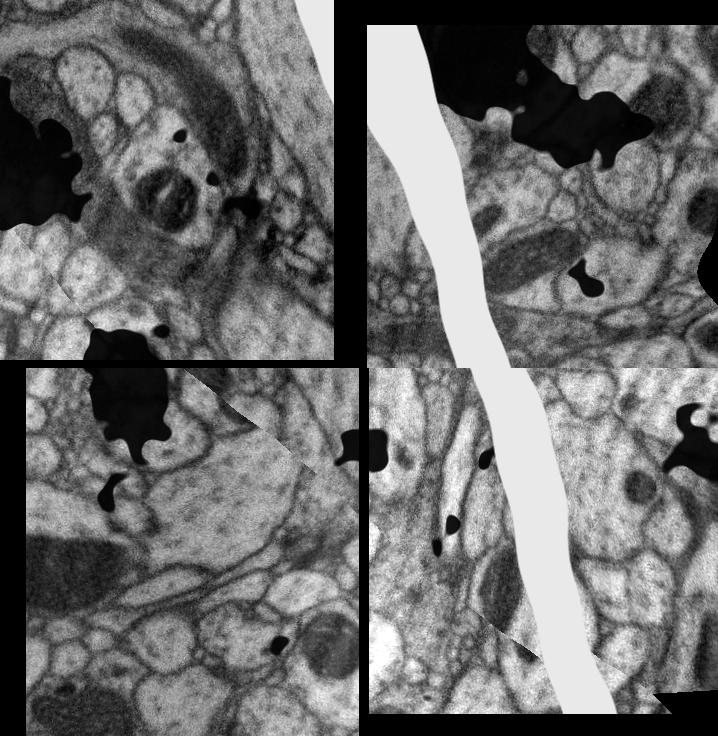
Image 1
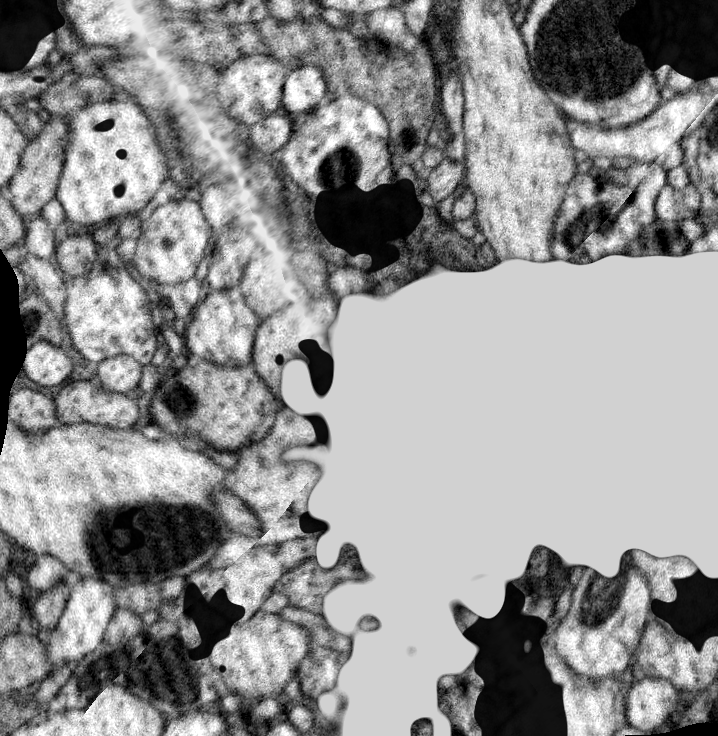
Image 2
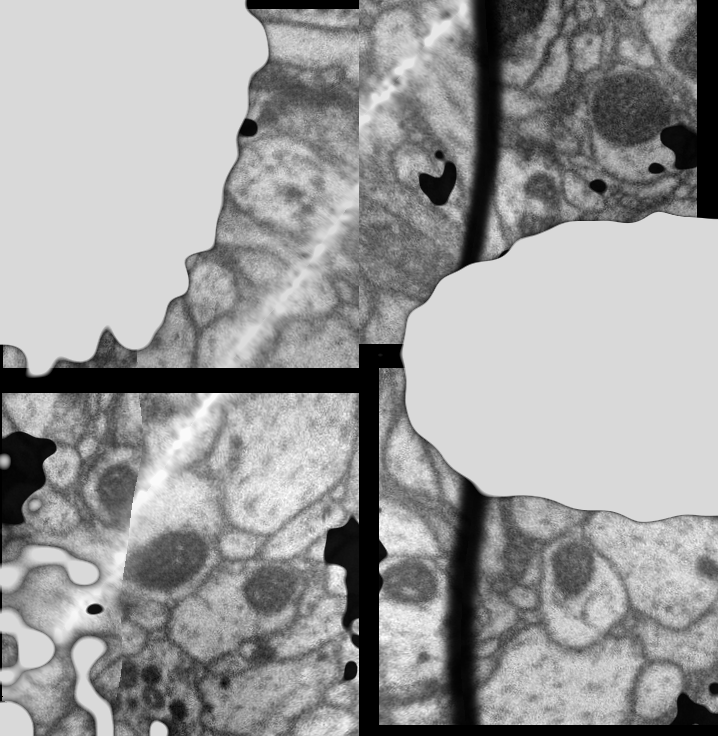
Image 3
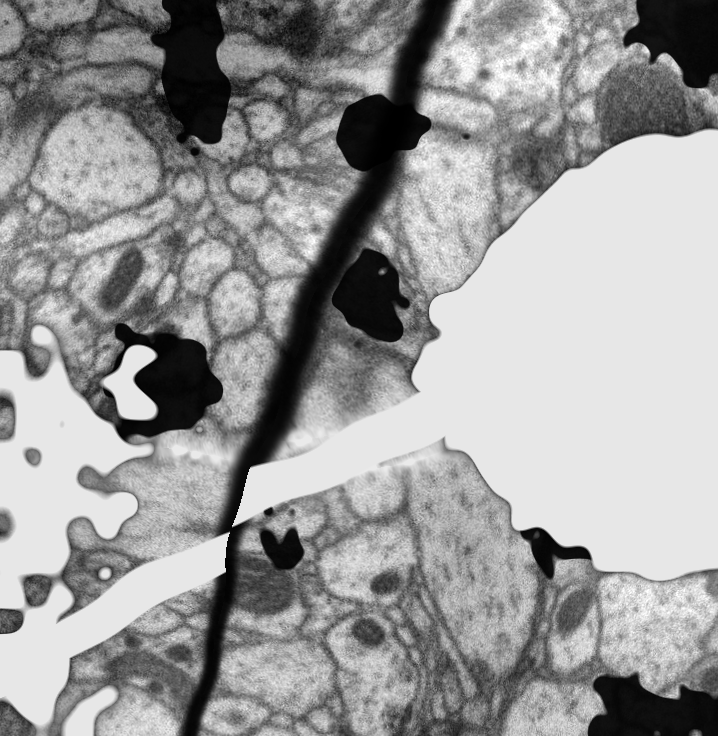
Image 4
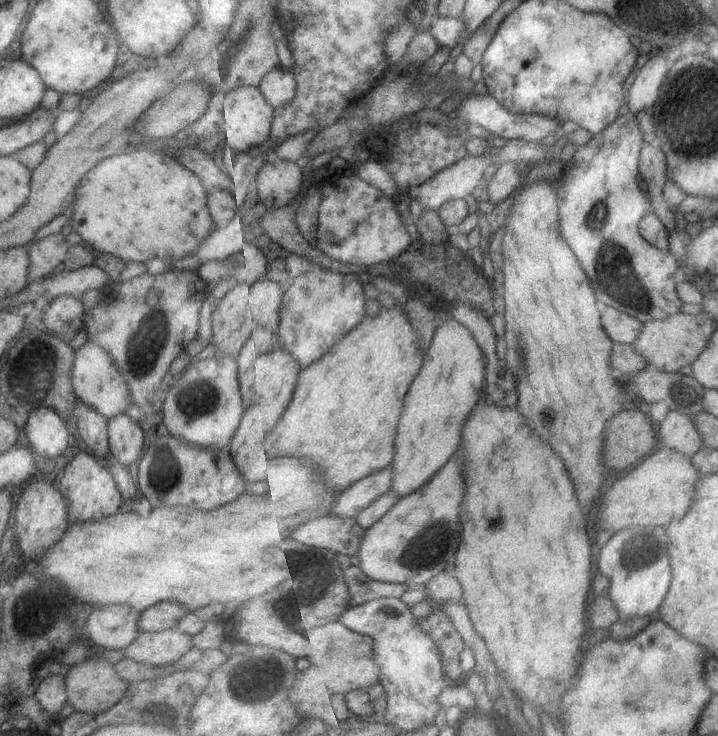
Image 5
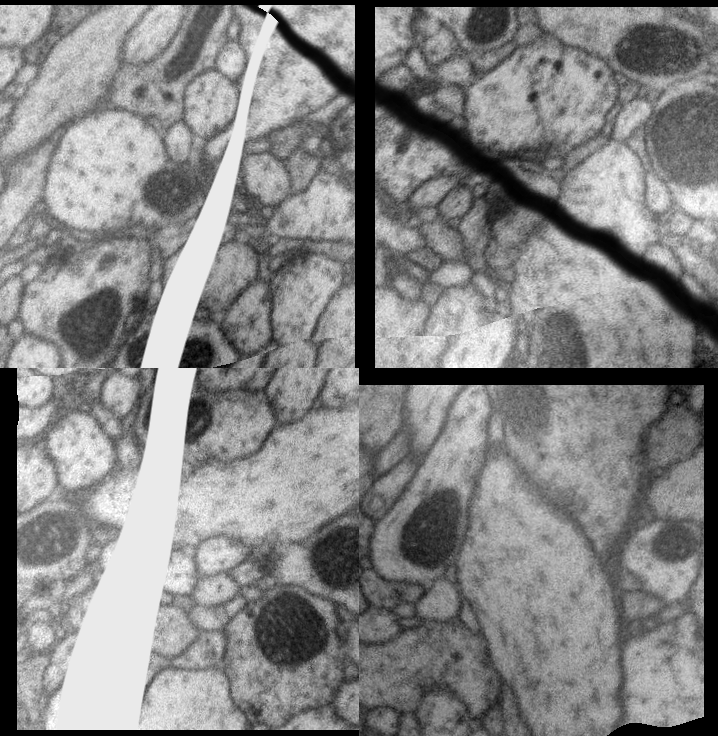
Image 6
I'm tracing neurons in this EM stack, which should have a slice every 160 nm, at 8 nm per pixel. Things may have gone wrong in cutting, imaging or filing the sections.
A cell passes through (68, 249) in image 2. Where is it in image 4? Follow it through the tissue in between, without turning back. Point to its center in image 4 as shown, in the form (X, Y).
(30, 277)

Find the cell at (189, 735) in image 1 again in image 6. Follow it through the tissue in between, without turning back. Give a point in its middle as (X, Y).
(395, 675)

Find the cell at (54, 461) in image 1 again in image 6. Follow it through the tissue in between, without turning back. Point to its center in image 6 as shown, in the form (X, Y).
(85, 452)

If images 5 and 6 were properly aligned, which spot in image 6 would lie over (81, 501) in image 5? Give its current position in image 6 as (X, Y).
(76, 448)

